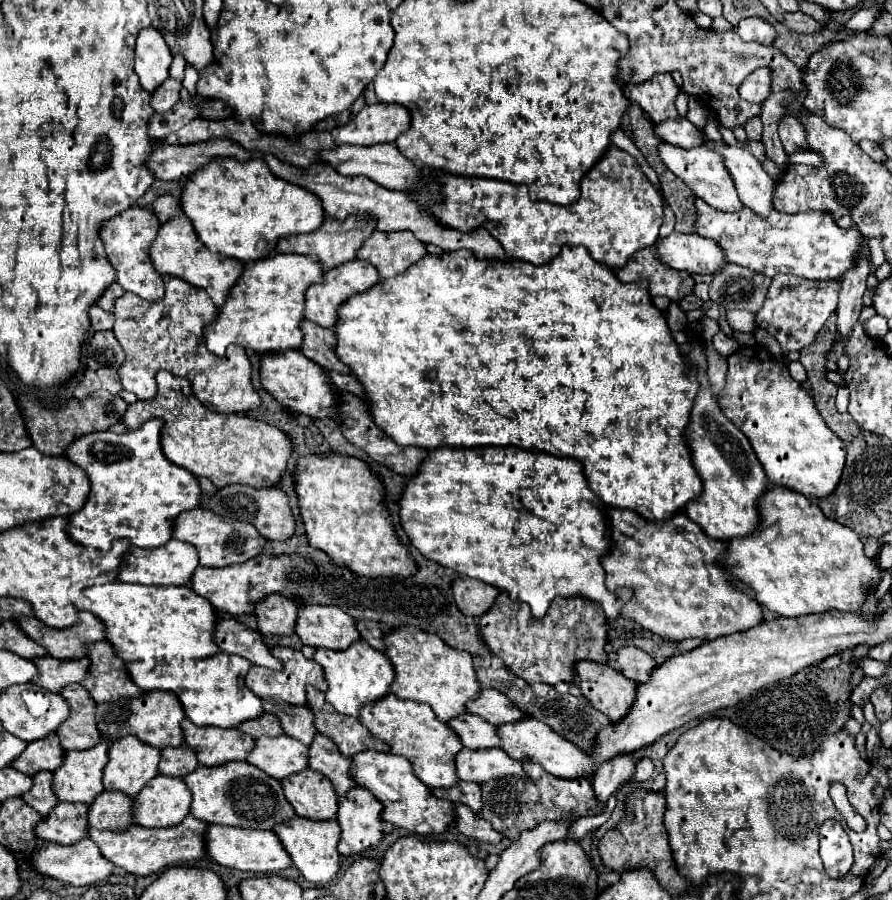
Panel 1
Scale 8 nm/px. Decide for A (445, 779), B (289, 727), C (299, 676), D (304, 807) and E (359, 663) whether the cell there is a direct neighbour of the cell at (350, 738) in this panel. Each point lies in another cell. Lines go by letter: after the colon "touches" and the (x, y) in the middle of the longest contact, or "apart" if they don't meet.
A: touches (365, 726)
B: touches (314, 716)
C: touches (314, 688)
D: apart
E: touches (336, 709)

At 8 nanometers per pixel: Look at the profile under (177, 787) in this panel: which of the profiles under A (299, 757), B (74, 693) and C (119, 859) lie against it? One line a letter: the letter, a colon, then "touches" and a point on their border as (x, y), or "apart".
A: apart
B: apart
C: touches (162, 827)

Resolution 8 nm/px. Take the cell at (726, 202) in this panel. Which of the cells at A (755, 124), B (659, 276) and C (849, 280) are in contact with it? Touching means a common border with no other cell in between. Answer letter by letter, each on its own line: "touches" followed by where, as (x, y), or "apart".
A: apart
B: apart
C: apart

